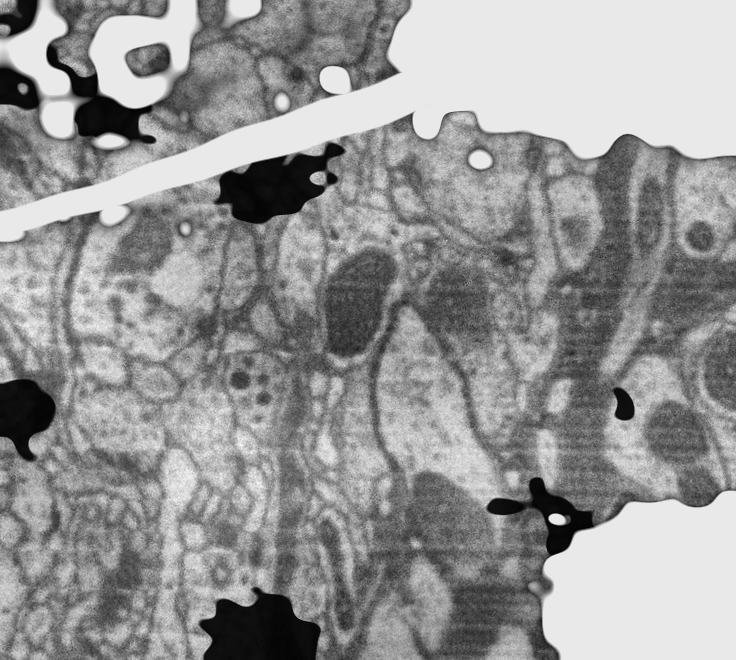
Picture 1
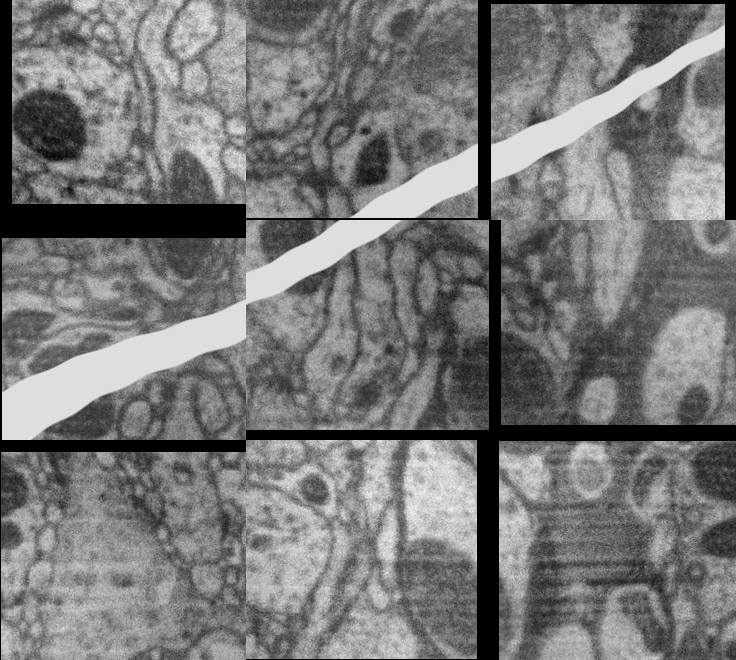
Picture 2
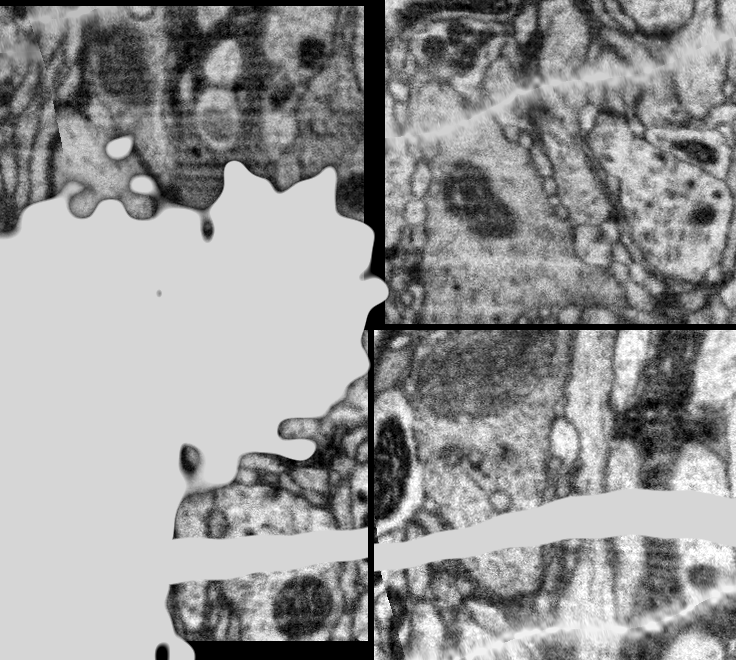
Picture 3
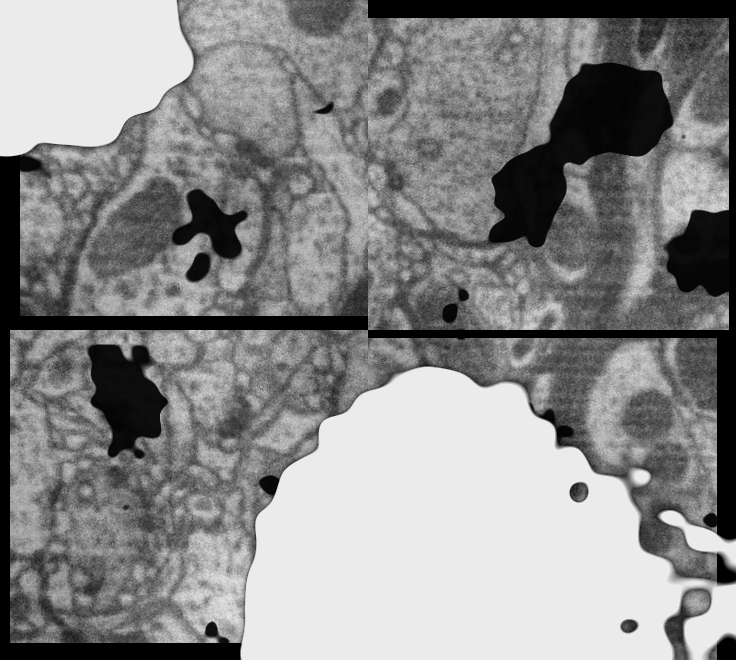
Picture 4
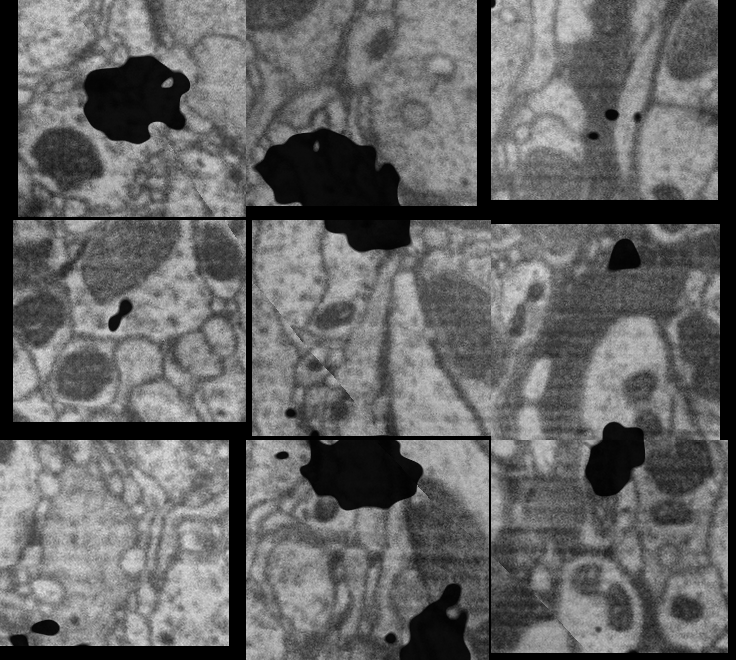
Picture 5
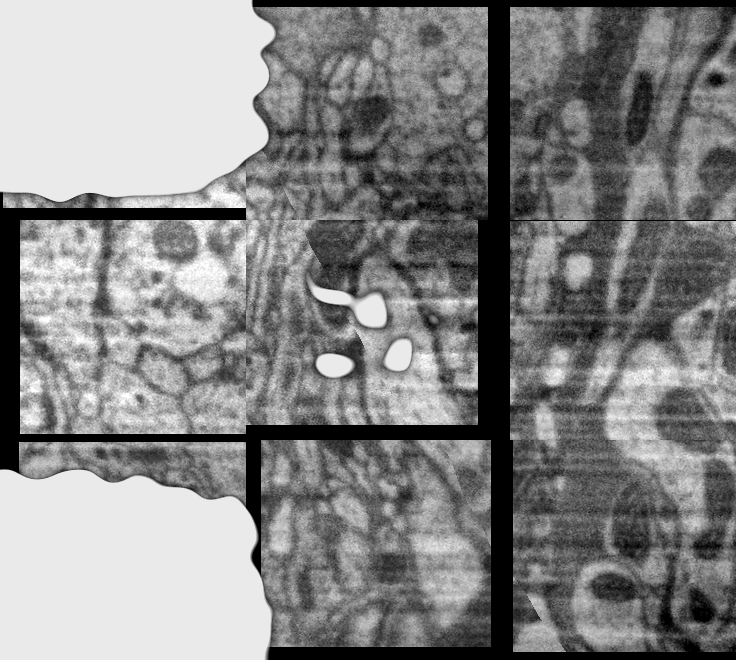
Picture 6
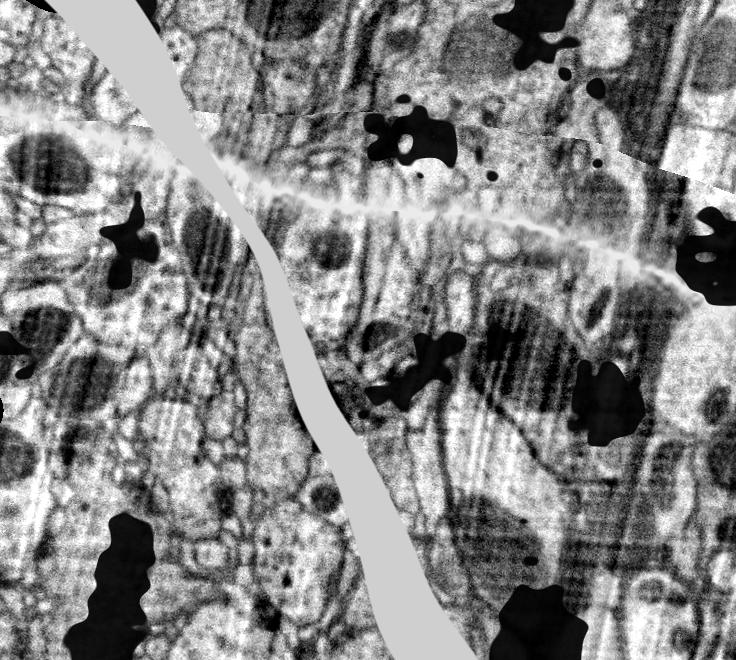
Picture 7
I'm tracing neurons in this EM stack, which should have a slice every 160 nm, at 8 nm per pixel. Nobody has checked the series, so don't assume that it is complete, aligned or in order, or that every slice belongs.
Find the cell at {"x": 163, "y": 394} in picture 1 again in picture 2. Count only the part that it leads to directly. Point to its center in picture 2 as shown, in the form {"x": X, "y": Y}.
{"x": 211, "y": 406}

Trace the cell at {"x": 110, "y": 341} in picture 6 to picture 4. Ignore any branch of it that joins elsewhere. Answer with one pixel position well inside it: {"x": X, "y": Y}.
{"x": 117, "y": 340}

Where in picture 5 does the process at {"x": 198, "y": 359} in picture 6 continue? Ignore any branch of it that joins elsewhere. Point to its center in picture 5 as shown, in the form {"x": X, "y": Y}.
{"x": 222, "y": 335}

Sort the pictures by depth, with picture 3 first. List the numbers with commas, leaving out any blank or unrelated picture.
3, 2, 7, 5, 4, 1, 6

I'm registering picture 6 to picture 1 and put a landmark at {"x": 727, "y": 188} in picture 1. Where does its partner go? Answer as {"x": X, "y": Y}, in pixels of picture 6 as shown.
{"x": 731, "y": 164}

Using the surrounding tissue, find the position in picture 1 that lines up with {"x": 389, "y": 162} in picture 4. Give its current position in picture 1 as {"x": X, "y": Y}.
{"x": 403, "y": 162}

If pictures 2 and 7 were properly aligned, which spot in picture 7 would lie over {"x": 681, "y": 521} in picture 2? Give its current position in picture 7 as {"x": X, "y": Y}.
{"x": 709, "y": 503}

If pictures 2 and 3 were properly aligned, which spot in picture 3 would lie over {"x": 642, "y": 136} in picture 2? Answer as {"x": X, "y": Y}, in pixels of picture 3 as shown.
{"x": 643, "y": 420}

